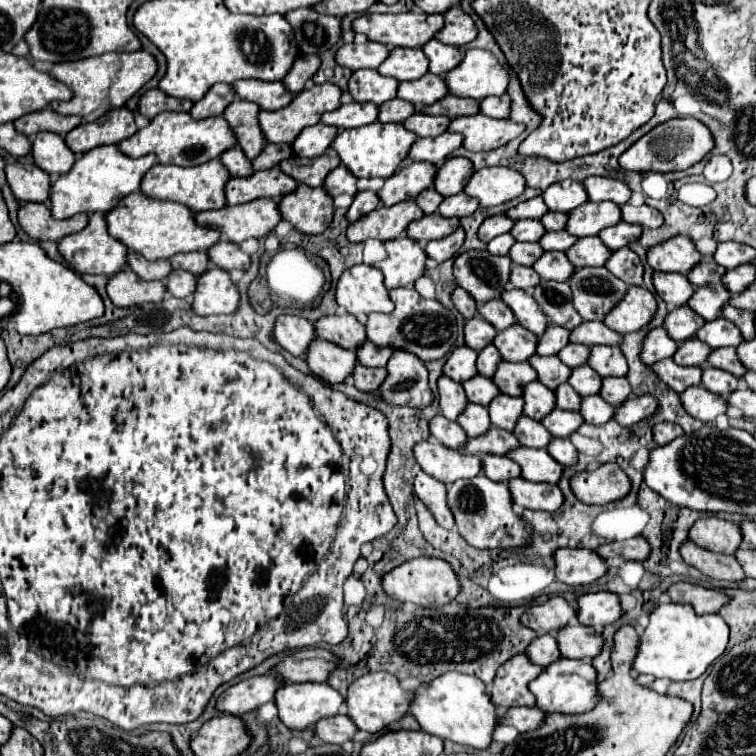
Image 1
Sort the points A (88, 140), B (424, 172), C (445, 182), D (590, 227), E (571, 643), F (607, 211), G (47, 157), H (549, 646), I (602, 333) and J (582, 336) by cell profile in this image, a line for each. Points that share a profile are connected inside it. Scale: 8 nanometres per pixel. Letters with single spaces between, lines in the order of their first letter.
A
B
C
D F
E
G
H
I J

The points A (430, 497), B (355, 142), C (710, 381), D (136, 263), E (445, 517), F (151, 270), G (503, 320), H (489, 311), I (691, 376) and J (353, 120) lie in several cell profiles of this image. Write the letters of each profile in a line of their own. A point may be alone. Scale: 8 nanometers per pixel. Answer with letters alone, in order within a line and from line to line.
A E
B
C
D F
G H
I
J

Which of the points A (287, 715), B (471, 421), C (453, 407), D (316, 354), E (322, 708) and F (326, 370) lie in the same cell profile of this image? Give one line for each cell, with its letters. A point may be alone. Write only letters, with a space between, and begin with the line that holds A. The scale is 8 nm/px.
A E
B
C
D F

